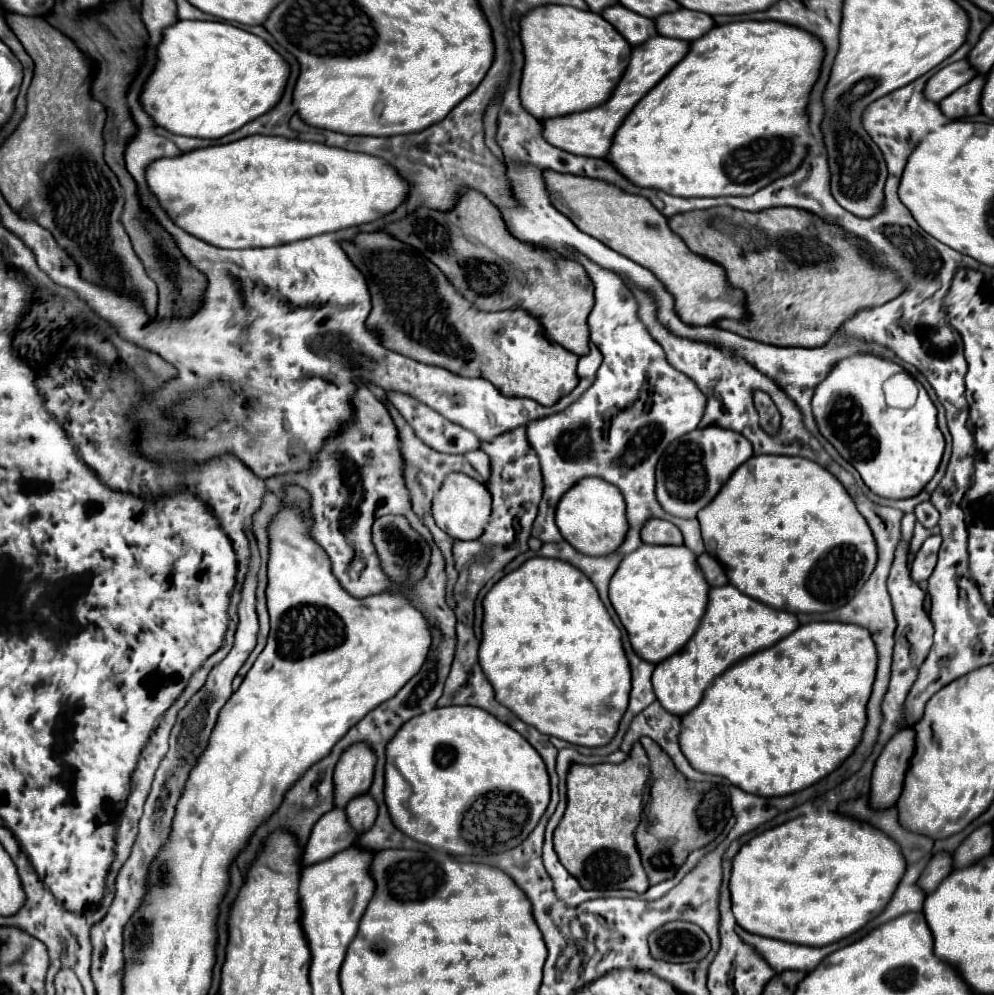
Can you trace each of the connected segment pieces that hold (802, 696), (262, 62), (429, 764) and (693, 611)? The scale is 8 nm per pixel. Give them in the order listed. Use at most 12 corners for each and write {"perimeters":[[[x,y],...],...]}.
{"perimeters":[[[810,622],[682,718],[696,770],[758,796],[860,744],[870,632]],[[226,22],[162,32],[140,104],[216,140],[280,100],[290,74]],[[474,706],[388,742],[396,828],[454,856],[516,848],[540,754]],[[642,544],[610,580],[634,652],[698,630],[710,586],[686,546]]]}

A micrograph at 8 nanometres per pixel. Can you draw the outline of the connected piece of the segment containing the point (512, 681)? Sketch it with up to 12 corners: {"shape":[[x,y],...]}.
{"shape":[[572,564],[484,598],[480,668],[536,730],[606,746],[620,630]]}

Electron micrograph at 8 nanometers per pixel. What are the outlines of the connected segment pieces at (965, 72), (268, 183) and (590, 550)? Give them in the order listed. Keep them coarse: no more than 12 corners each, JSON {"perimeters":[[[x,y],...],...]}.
{"perimeters":[[[968,60],[938,70],[924,96],[940,102],[976,76]],[[278,136],[158,158],[212,246],[358,226],[408,194],[384,160]],[[600,478],[570,488],[556,510],[564,540],[586,556],[626,538],[620,490]]]}

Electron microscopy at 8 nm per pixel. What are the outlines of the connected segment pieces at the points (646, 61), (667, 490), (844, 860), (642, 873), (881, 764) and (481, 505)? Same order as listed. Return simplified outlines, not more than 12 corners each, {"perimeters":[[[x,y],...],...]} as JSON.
{"perimeters":[[[654,36],[630,52],[612,96],[540,120],[544,140],[604,158],[618,124],[684,58],[688,42]],[[724,428],[674,440],[656,468],[656,496],[696,518],[752,444]],[[798,816],[734,856],[750,934],[820,948],[886,908],[884,832]],[[650,762],[572,766],[554,832],[586,890],[648,890],[634,832]],[[912,728],[884,746],[870,780],[870,804],[898,800],[912,752]],[[464,474],[448,476],[434,520],[454,540],[484,534],[492,496]]]}

